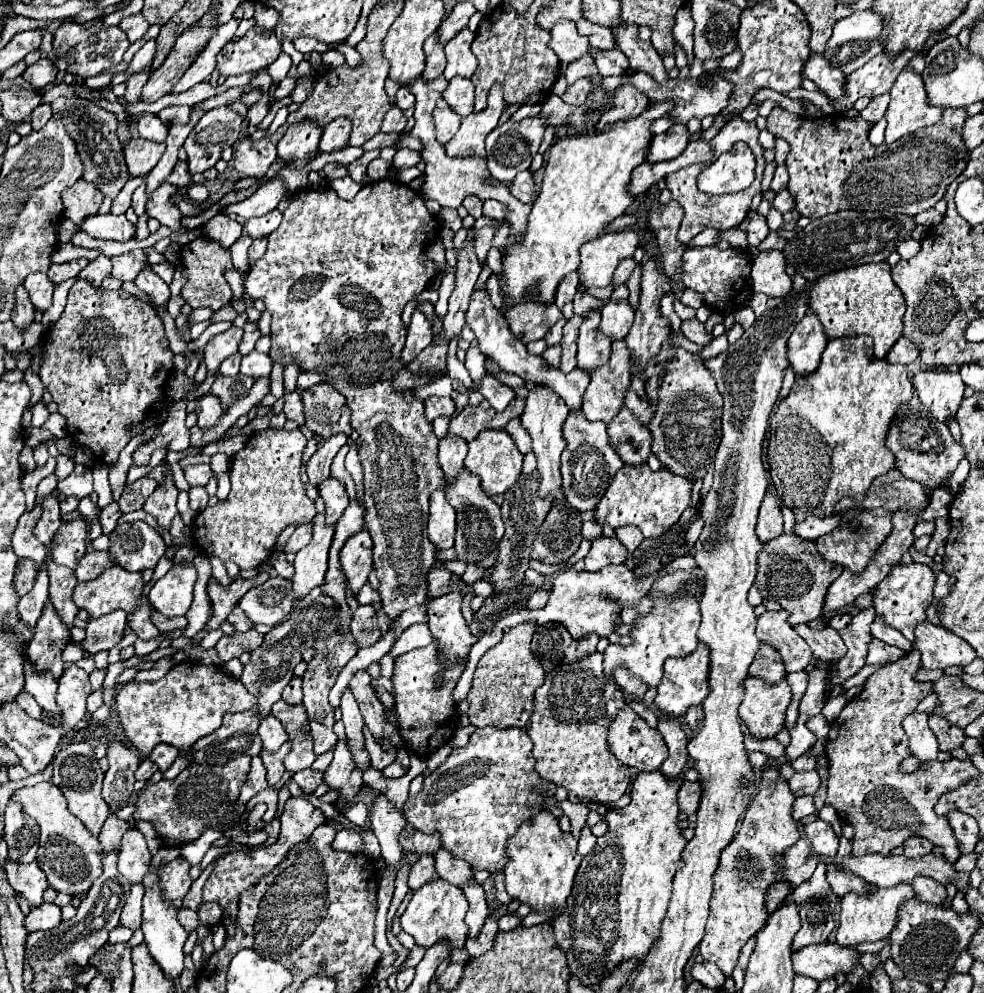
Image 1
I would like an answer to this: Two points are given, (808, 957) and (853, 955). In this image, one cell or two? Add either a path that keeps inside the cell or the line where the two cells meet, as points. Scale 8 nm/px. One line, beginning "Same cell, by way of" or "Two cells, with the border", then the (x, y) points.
Same cell, by way of (830, 956)

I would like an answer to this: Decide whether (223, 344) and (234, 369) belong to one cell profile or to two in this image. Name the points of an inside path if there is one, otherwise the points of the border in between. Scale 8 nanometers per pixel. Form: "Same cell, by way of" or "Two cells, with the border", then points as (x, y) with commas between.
Two cells, with the border (219, 372), (219, 368), (222, 364), (222, 361), (224, 361), (224, 359), (227, 359), (228, 357), (231, 357), (232, 355), (235, 355), (238, 352)

